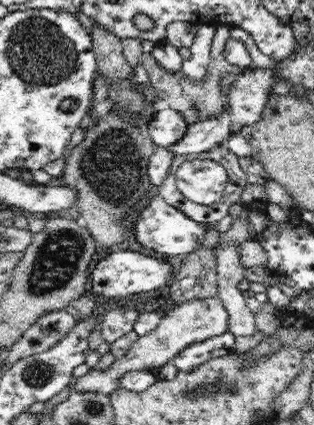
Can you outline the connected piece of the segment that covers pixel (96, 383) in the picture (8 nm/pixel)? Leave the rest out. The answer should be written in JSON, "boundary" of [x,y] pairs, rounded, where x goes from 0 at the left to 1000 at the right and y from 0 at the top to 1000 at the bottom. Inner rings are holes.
{"boundary":[[[694,696],[659,704],[605,704],[564,722],[554,720],[548,732],[513,746],[510,762],[465,791],[439,793],[433,805],[424,805],[411,828],[389,842],[373,842],[344,871],[290,868],[261,889],[236,889],[242,896],[223,925],[264,920],[357,927],[382,915],[376,904],[382,904],[392,882],[408,875],[510,868],[525,856],[541,854],[548,842],[586,826],[596,814],[643,805],[659,795],[701,791],[723,779],[726,732]]]}

